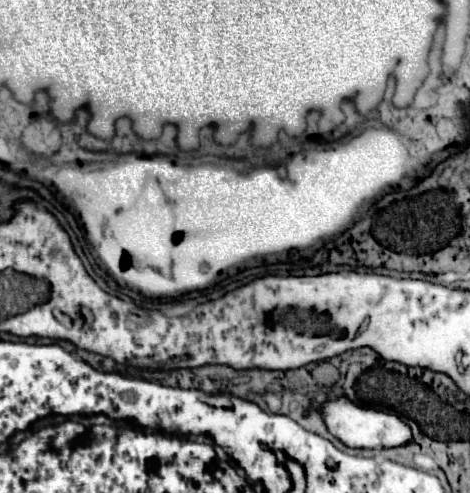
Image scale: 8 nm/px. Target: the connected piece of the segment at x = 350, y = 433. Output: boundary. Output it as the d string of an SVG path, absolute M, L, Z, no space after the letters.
M345 398L337 402L323 404L323 416L329 432L337 436L343 444L351 448L377 448L377 446L403 446L407 440L411 440L409 426L391 412L381 412L373 408L361 408L353 402L345 402Z

